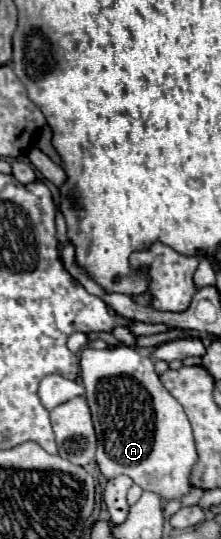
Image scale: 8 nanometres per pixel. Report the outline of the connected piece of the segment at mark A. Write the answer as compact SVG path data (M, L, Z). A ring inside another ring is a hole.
M86 345L80 351L80 377L86 389L84 397L90 407L98 437L96 463L102 475L106 479L112 479L116 475L128 475L136 485L158 493L162 499L178 499L186 495L192 489L192 485L188 483L188 475L198 457L190 421L182 405L160 383L150 355L136 347L126 347L126 345L114 349L110 347L92 349Z

